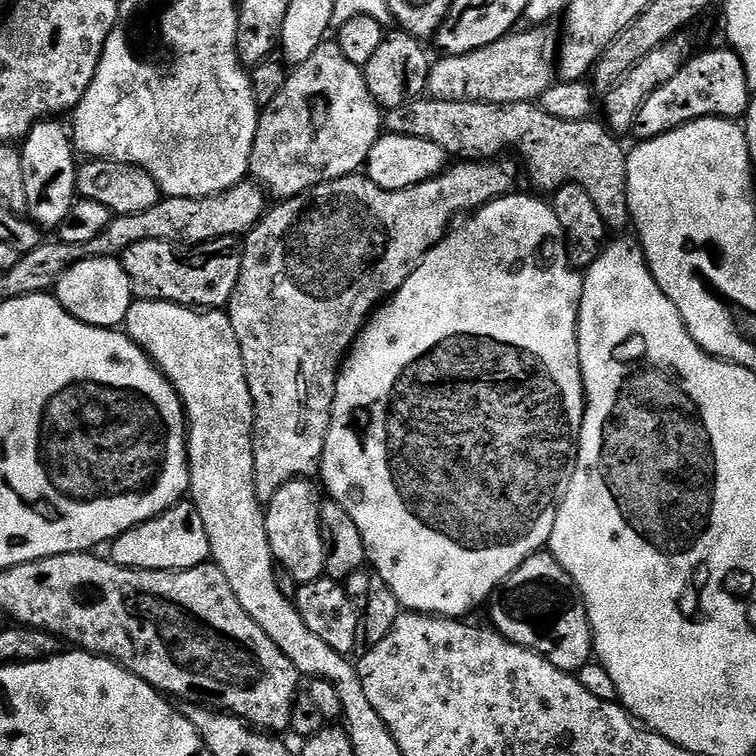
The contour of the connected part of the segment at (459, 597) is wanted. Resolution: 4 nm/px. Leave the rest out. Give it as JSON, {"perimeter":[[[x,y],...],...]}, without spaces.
{"perimeter":[[[536,194],[516,195],[500,196],[477,208],[428,251],[414,274],[368,317],[336,383],[330,430],[326,434],[326,450],[318,476],[324,479],[323,487],[326,492],[328,487],[332,495],[329,497],[340,504],[342,510],[354,518],[354,526],[362,530],[368,551],[367,563],[376,567],[373,568],[375,575],[382,577],[386,586],[394,590],[400,605],[410,612],[464,618],[479,604],[480,607],[487,605],[505,578],[514,574],[526,558],[547,545],[560,503],[576,472],[576,449],[584,421],[584,379],[580,373],[576,323],[580,320],[584,278],[568,260],[564,231],[551,203]]]}

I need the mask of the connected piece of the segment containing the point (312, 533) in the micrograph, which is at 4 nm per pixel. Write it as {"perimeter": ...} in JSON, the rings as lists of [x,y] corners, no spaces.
{"perimeter":[[[308,478],[286,482],[286,486],[282,486],[282,490],[278,490],[278,494],[274,494],[274,498],[267,501],[264,513],[266,538],[270,538],[272,559],[276,561],[279,567],[290,570],[290,574],[294,574],[297,585],[314,582],[324,576],[326,550],[322,546],[322,526],[320,525],[321,489],[319,487],[316,489],[312,483],[313,481]]]}

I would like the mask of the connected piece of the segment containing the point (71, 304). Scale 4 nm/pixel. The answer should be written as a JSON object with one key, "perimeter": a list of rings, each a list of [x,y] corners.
{"perimeter":[[[110,256],[80,260],[74,266],[70,266],[70,270],[66,270],[57,282],[54,295],[61,306],[83,324],[95,328],[114,329],[119,329],[123,325],[134,299],[130,278],[126,278],[123,263]]]}

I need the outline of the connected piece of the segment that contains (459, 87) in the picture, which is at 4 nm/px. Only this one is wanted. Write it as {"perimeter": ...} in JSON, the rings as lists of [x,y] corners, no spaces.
{"perimeter":[[[524,26],[519,30],[513,30],[507,36],[498,38],[498,42],[494,42],[490,46],[482,46],[473,52],[466,54],[458,54],[457,56],[441,55],[440,61],[433,63],[428,69],[428,86],[427,95],[433,100],[465,100],[466,102],[478,102],[479,104],[517,104],[518,102],[536,102],[539,101],[542,94],[546,94],[546,90],[557,79],[558,76],[558,32],[552,29],[552,26]]]}

